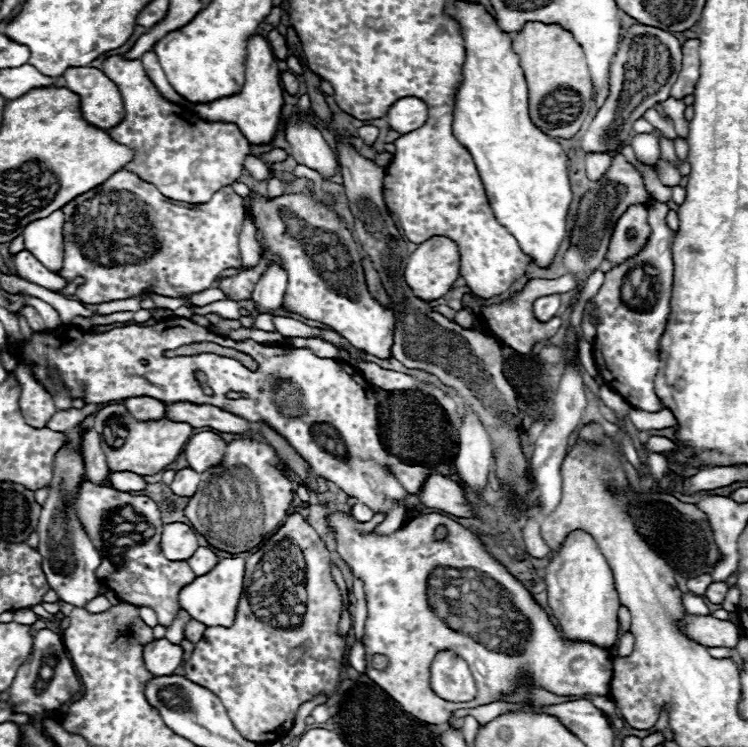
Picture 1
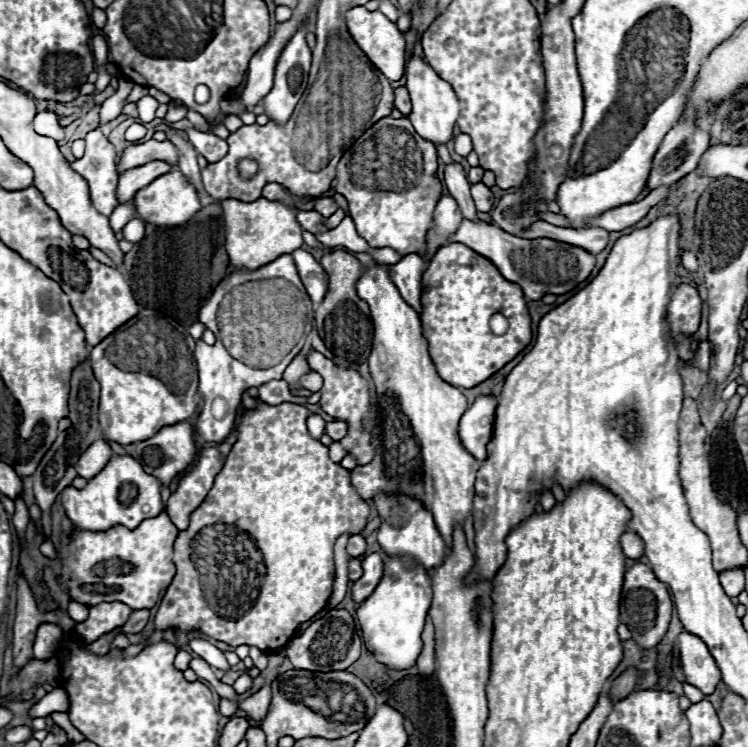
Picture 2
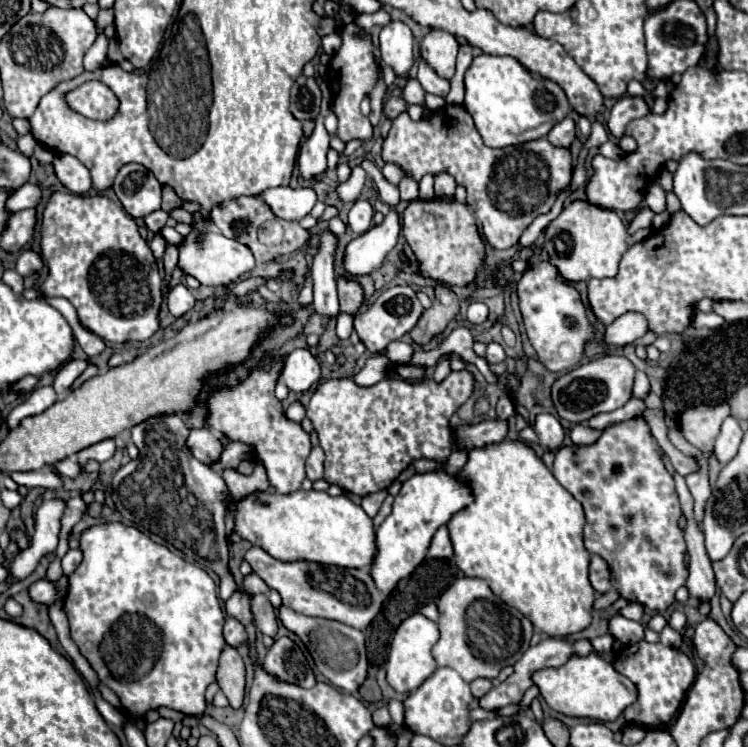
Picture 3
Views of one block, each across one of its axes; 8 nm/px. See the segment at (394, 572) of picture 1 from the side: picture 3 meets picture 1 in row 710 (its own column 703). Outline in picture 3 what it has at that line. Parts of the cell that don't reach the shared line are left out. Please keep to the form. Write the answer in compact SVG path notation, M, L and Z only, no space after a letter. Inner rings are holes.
M718 404L718 406L696 406L688 408L680 416L680 428L684 430L684 438L700 448L704 456L712 454L714 440L720 432L722 420L730 414L728 404Z

